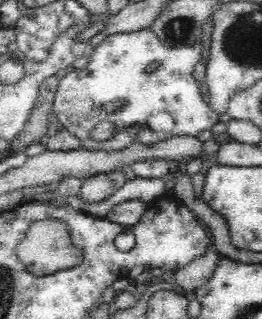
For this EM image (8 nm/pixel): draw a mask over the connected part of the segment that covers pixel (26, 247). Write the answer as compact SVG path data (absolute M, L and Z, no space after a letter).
M45 219L32 222L25 238L16 246L16 256L32 275L43 276L77 266L82 262L83 251L70 241L69 231L64 222Z

